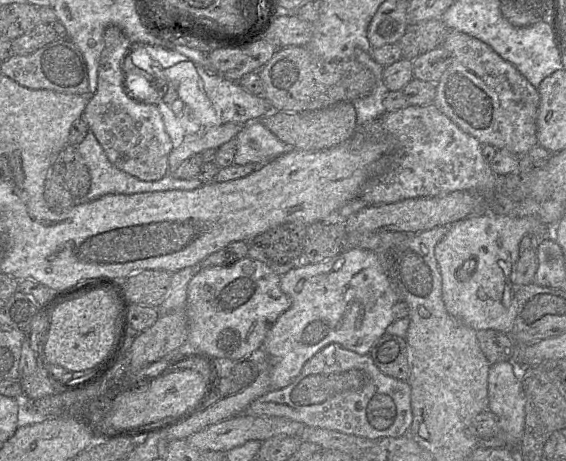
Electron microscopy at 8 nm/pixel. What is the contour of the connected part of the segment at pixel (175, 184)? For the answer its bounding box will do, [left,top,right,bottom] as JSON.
[73,129,204,205]

